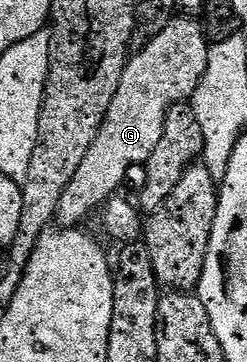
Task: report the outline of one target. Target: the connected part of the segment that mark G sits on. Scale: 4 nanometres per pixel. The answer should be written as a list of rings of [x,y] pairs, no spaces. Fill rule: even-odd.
[[[175,18],[172,19],[170,28],[162,30],[145,50],[134,53],[128,59],[125,74],[121,74],[121,86],[117,86],[117,94],[113,94],[109,114],[105,114],[105,122],[101,122],[101,130],[93,146],[89,146],[89,154],[85,154],[77,174],[73,174],[73,182],[69,182],[69,186],[65,186],[65,194],[61,194],[57,220],[64,229],[74,229],[82,220],[89,219],[94,214],[95,208],[96,212],[102,209],[104,204],[124,187],[129,166],[146,164],[153,150],[157,150],[157,142],[161,142],[169,110],[174,104],[182,104],[192,99],[198,84],[207,72],[209,56],[209,41],[202,23],[195,18]]]

